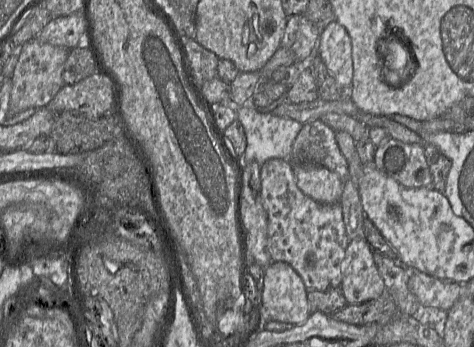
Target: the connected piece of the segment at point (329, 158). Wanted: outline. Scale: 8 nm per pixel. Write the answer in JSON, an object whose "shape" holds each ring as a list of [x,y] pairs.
{"shape":[[[319,119],[303,124],[294,140],[289,160],[293,164],[326,167],[336,173],[342,180],[350,178],[348,164],[337,144],[335,131]]]}

